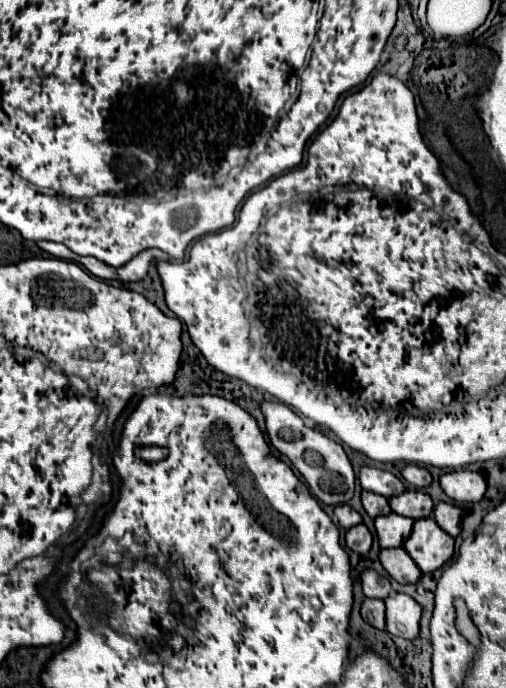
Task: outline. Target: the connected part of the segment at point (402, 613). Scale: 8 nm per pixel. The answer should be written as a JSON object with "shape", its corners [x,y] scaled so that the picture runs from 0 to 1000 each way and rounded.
{"shape":[[[775,860],[763,872],[763,916],[779,924],[818,930],[830,919],[830,881],[806,863]]]}

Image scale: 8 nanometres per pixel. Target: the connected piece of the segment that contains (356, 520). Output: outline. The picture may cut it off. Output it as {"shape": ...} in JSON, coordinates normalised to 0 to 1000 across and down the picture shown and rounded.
{"shape":[[[672,733],[672,735],[664,735],[664,738],[660,738],[660,750],[668,753],[668,762],[672,762],[676,767],[684,767],[684,770],[715,759],[711,747],[708,747],[700,738],[692,738],[688,733]]]}

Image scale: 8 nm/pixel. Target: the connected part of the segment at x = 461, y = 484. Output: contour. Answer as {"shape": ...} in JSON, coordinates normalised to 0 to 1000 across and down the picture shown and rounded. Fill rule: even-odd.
{"shape":[[[897,683],[870,692],[870,706],[897,730],[949,730],[960,715],[960,698],[949,686]]]}

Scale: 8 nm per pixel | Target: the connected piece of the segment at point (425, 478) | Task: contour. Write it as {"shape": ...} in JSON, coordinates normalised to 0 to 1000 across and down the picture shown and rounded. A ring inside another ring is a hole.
{"shape":[[[802,674],[802,677],[791,683],[791,689],[794,689],[794,695],[798,695],[810,706],[818,706],[818,709],[838,709],[838,706],[846,706],[846,703],[854,701],[850,686],[846,686],[842,680],[834,680],[834,677],[822,677],[822,674]]]}

